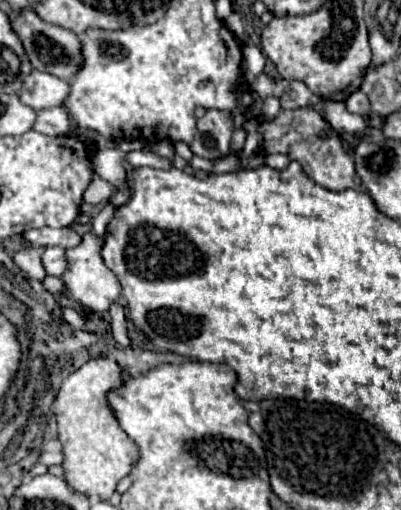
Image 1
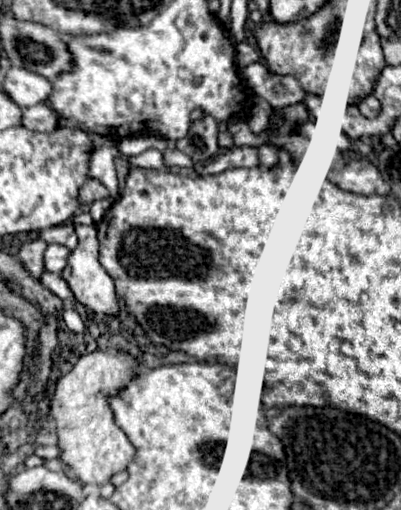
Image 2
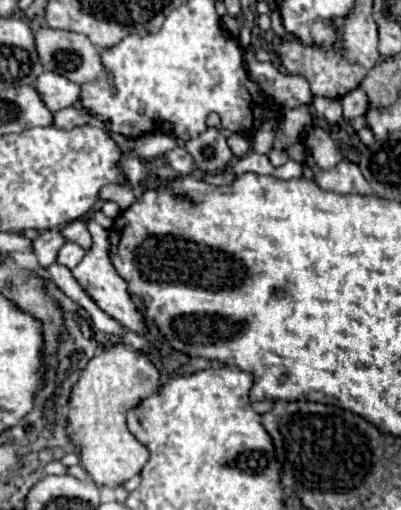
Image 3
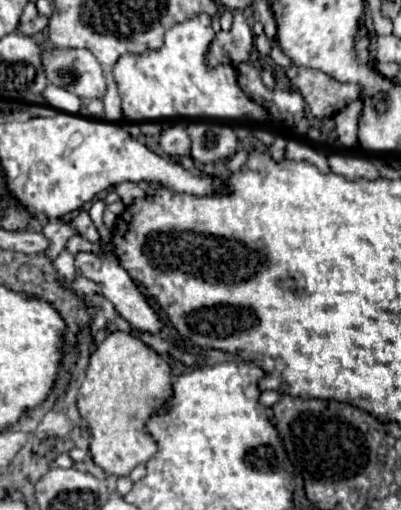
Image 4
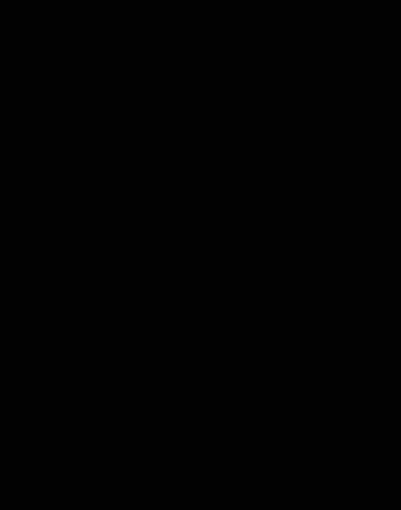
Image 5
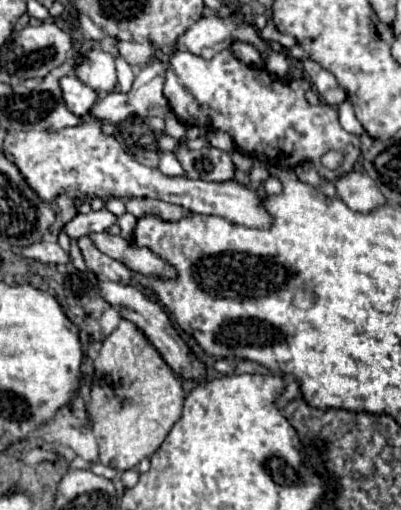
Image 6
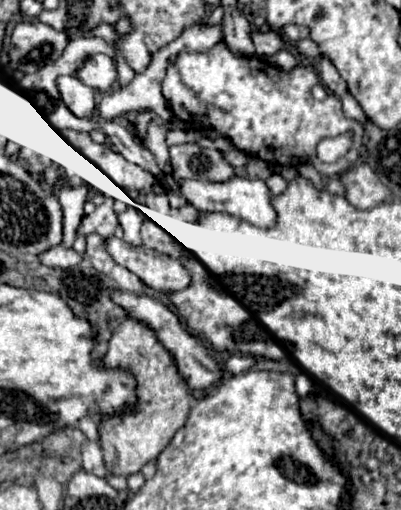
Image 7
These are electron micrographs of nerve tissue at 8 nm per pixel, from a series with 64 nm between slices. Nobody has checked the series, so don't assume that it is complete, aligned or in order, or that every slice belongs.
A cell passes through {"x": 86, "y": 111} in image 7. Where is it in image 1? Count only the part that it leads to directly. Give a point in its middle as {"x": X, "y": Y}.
{"x": 42, "y": 90}

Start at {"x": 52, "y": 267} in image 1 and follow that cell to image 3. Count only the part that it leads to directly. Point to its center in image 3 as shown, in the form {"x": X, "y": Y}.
{"x": 70, "y": 255}

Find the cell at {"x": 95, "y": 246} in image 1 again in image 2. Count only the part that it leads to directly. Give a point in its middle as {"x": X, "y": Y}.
{"x": 90, "y": 284}

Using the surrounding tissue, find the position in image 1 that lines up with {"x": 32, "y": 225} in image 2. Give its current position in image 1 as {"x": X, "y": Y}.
{"x": 40, "y": 224}

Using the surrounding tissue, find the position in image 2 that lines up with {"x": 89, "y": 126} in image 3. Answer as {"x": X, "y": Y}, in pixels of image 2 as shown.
{"x": 71, "y": 124}

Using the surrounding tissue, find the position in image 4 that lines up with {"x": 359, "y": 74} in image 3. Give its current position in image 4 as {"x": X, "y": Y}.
{"x": 358, "y": 84}

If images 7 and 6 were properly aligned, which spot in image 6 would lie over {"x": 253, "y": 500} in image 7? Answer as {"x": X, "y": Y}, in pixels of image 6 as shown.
{"x": 248, "y": 503}

